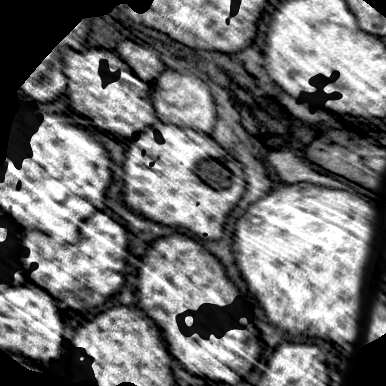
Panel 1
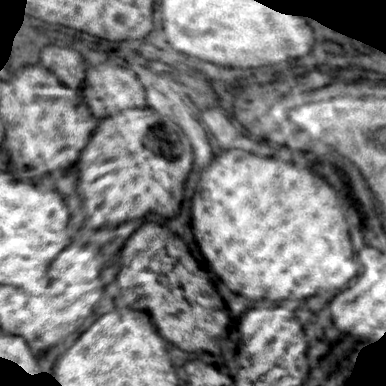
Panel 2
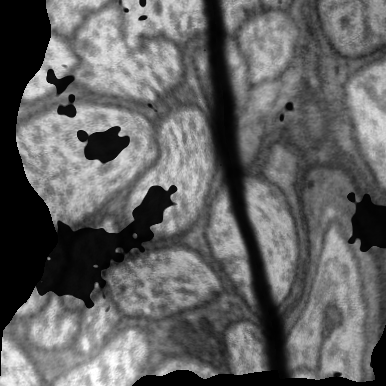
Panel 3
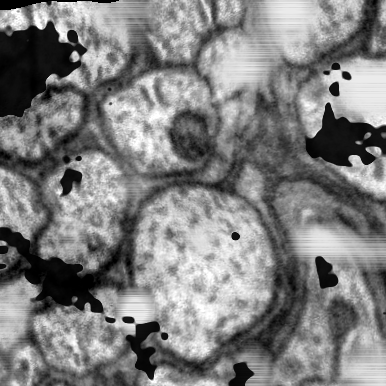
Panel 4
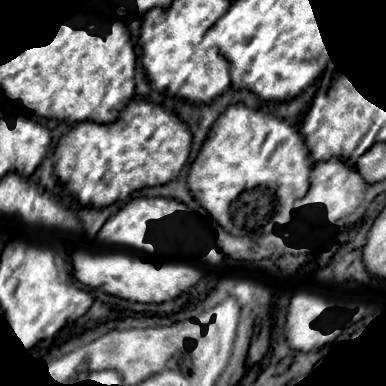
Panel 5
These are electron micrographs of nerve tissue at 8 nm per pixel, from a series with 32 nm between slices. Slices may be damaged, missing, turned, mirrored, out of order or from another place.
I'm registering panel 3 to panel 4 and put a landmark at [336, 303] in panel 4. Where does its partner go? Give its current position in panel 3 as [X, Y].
[330, 305]

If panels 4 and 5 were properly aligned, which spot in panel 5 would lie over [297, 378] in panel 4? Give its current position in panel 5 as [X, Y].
[111, 358]

